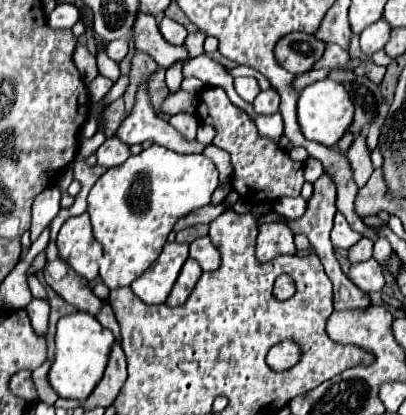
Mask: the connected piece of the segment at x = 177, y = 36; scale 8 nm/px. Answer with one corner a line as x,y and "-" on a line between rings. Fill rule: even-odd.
162,17
158,21
158,27
160,27
162,37
166,37
168,43
177,46
184,44
184,39
186,39
188,33
186,33
186,29
180,23
176,23
176,21
168,19
168,17

